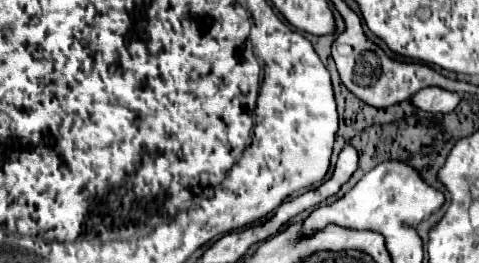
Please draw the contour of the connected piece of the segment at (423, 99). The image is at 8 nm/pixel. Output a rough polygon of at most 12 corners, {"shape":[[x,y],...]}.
{"shape":[[431,86],[409,102],[429,114],[447,114],[459,104],[455,92]]}

